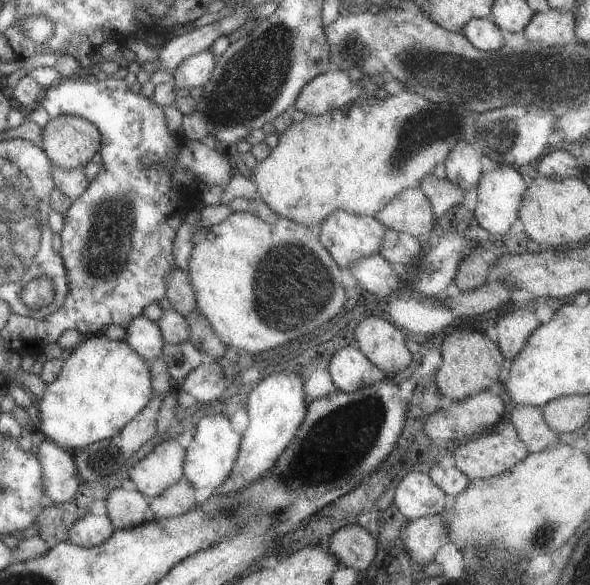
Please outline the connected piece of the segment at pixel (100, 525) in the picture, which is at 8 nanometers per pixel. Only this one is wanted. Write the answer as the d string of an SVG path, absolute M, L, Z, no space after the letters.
M88 512L69 526L67 540L79 547L93 547L103 543L112 534L106 515Z

